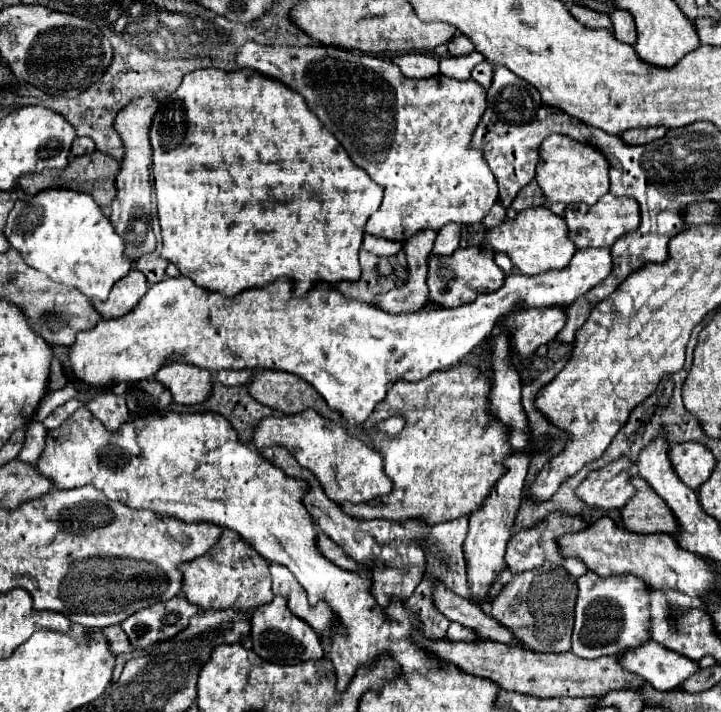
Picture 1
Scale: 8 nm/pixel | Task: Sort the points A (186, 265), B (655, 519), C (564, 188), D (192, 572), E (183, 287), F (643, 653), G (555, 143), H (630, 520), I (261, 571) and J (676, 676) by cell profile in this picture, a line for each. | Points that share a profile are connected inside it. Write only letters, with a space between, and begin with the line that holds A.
A
B H
C G
D I
E
F J

